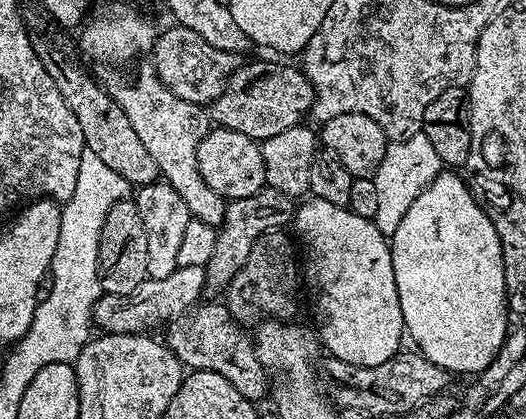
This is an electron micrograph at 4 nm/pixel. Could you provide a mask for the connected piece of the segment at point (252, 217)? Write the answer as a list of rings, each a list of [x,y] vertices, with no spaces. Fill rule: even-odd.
[[[264,187],[257,194],[247,198],[228,201],[224,207],[223,221],[219,225],[213,246],[212,257],[204,265],[206,270],[206,286],[204,295],[215,298],[222,295],[236,277],[237,271],[249,258],[249,251],[257,238],[269,231],[284,229],[294,219],[295,202],[290,196],[276,188]],[[287,223],[287,225],[285,225]]]

